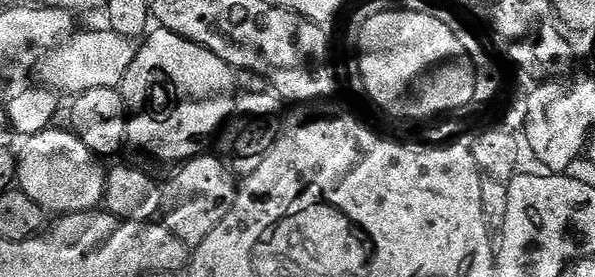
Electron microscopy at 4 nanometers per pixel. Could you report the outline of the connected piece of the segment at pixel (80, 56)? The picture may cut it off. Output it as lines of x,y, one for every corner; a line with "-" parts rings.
111,30
105,32
74,31
58,48
52,48
40,65
40,83
65,98
82,96
87,90
120,89
131,62
135,62
138,45

